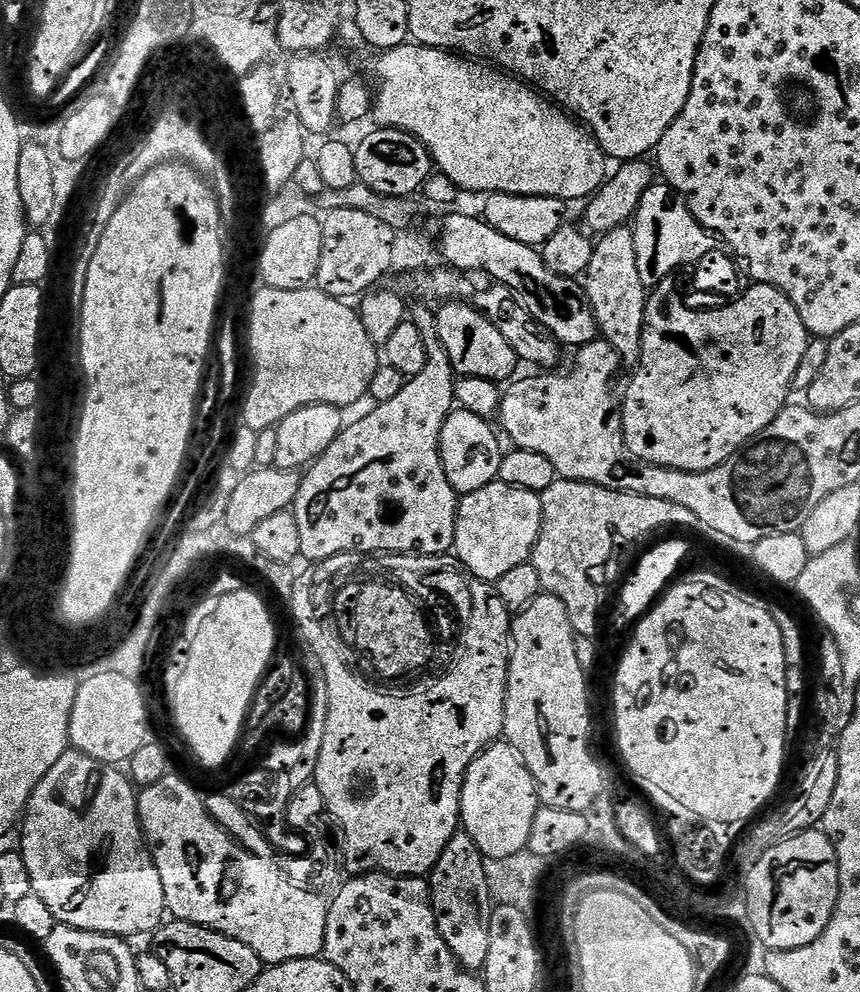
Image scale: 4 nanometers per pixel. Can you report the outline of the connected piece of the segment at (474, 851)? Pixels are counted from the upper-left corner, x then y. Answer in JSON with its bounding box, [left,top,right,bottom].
[428,830,494,972]

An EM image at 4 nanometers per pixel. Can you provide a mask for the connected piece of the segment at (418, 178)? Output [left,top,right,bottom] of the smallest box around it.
[355,126,433,197]

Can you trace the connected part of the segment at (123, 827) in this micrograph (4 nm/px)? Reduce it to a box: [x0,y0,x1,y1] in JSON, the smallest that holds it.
[22,750,166,938]

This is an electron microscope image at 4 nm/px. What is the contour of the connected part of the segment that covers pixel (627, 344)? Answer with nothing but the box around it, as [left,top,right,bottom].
[584,225,648,362]

